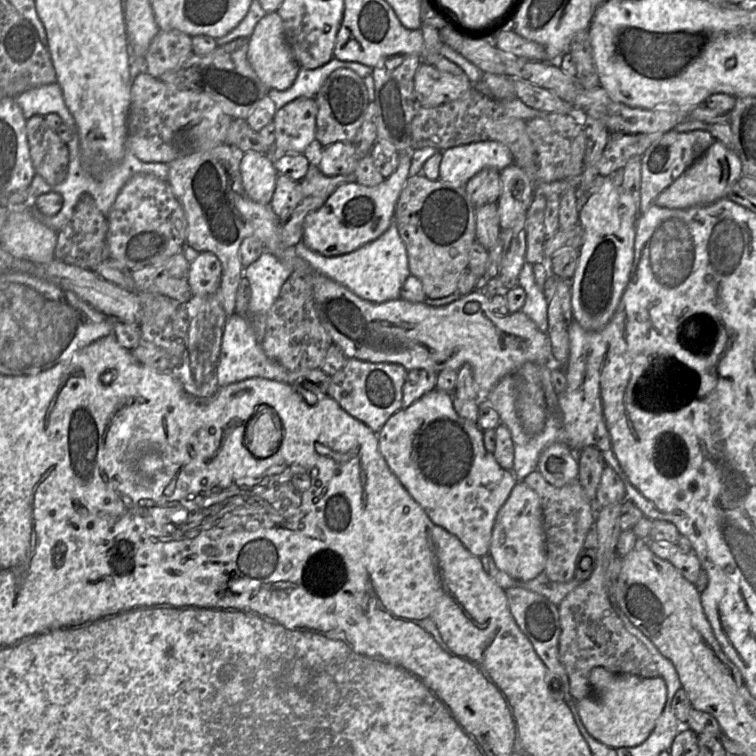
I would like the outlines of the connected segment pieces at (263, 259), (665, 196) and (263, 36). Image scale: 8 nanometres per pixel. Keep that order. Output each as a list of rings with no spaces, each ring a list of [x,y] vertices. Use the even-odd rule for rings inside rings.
[[[264,252],[255,262],[244,268],[243,277],[250,284],[249,311],[267,313],[293,270],[275,255]]]
[[[715,140],[702,156],[657,196],[654,204],[669,209],[708,205],[725,198],[741,175],[742,164],[738,155],[720,141]]]
[[[277,12],[266,14],[249,37],[248,61],[261,82],[270,90],[287,90],[294,83],[300,66],[285,38],[282,20]]]

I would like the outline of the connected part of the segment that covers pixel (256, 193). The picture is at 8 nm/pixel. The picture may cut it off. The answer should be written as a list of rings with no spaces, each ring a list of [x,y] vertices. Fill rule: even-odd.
[[[248,151],[240,159],[240,173],[247,197],[254,202],[268,205],[279,175],[273,160],[265,153]]]

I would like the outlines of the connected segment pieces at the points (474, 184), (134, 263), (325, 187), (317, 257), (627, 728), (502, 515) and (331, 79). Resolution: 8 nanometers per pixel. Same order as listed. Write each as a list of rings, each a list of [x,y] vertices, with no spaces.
[[[494,168],[482,169],[469,179],[465,191],[476,208],[497,202],[500,196],[500,171]]]
[[[136,174],[122,187],[107,215],[107,222],[108,260],[117,261],[130,271],[162,263],[183,251],[186,246],[187,220],[184,210],[174,196],[168,181],[151,174]]]
[[[309,165],[306,175],[299,181],[303,198],[328,198],[341,184],[353,182],[352,175],[325,176],[316,165]]]
[[[394,220],[381,236],[347,254],[326,257],[307,248],[302,240],[295,246],[295,251],[314,271],[345,286],[358,297],[373,303],[400,298],[400,289],[410,275],[406,248]]]
[[[602,667],[590,673],[591,694],[576,702],[577,712],[588,733],[600,743],[618,749],[642,744],[652,733],[667,700],[667,686],[660,676],[653,678],[614,674]]]
[[[523,481],[516,483],[496,516],[489,554],[497,568],[514,580],[529,581],[544,573],[546,551],[540,500]]]
[[[338,68],[325,80],[314,97],[318,112],[316,116],[315,139],[322,147],[335,142],[352,143],[369,103],[363,78],[347,68]]]

